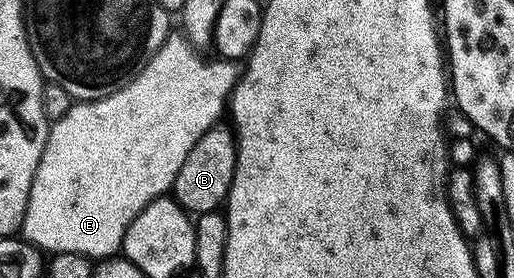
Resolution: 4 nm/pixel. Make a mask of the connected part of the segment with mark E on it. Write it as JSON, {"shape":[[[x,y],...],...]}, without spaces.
{"shape":[[[170,41],[164,48],[160,50],[159,53],[153,57],[150,61],[150,65],[146,65],[146,69],[136,80],[133,81],[126,89],[122,89],[118,93],[114,93],[110,97],[105,99],[99,99],[93,103],[76,103],[70,109],[70,113],[66,113],[66,117],[62,117],[62,121],[57,123],[52,123],[50,130],[48,132],[48,140],[46,141],[46,153],[42,153],[42,165],[38,165],[38,177],[34,177],[34,189],[30,189],[30,205],[26,209],[26,217],[24,218],[24,225],[22,228],[22,235],[25,235],[27,242],[31,246],[35,247],[37,251],[41,253],[47,253],[49,256],[54,255],[65,255],[66,253],[74,253],[75,255],[85,255],[87,259],[93,261],[103,261],[105,259],[111,259],[113,257],[119,256],[123,249],[123,241],[126,237],[127,230],[130,229],[131,225],[134,223],[135,219],[138,218],[140,214],[148,206],[151,205],[156,199],[160,199],[167,196],[169,192],[175,188],[176,178],[178,173],[182,173],[182,165],[186,165],[186,157],[190,157],[190,152],[194,150],[194,145],[198,145],[198,141],[202,141],[204,136],[204,131],[202,127],[198,124],[192,123],[192,54],[194,54],[194,48],[191,43],[187,41],[181,41],[181,43],[176,43],[176,41]]]}

